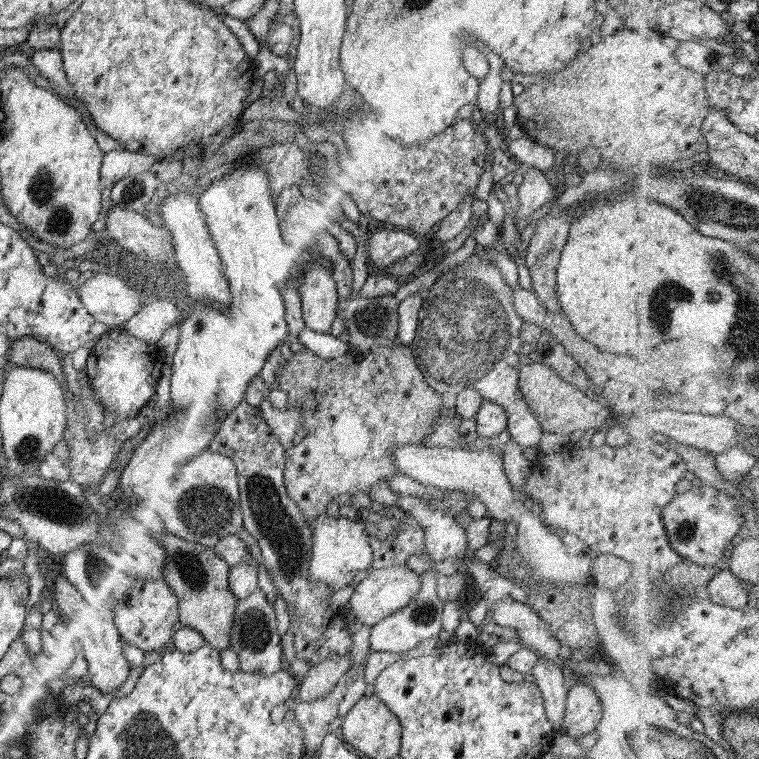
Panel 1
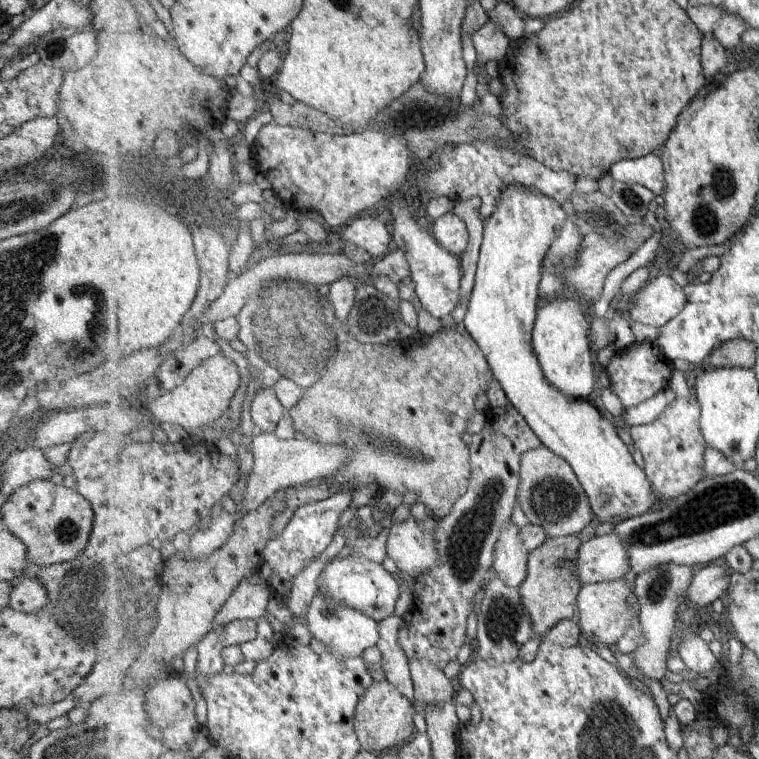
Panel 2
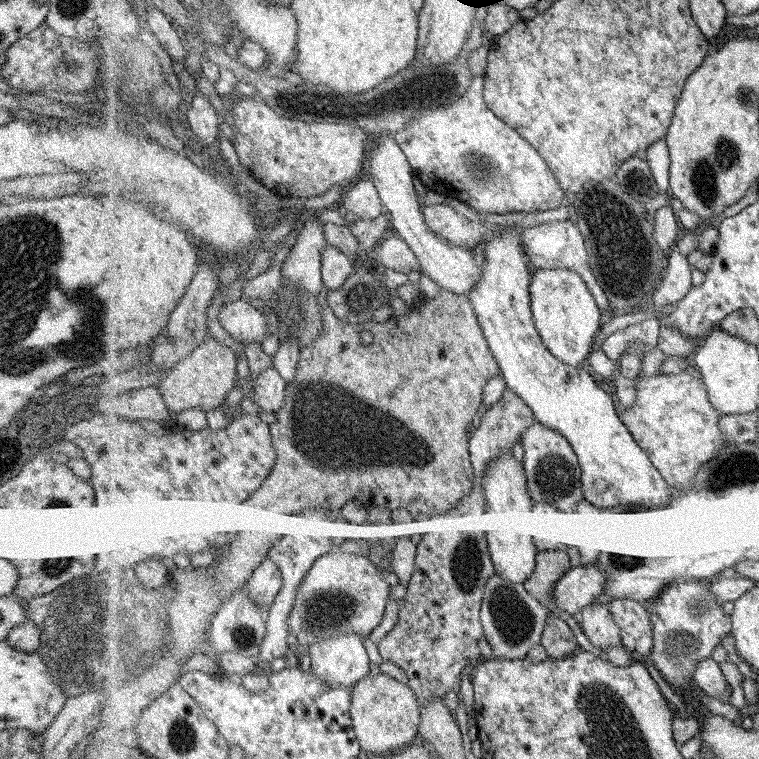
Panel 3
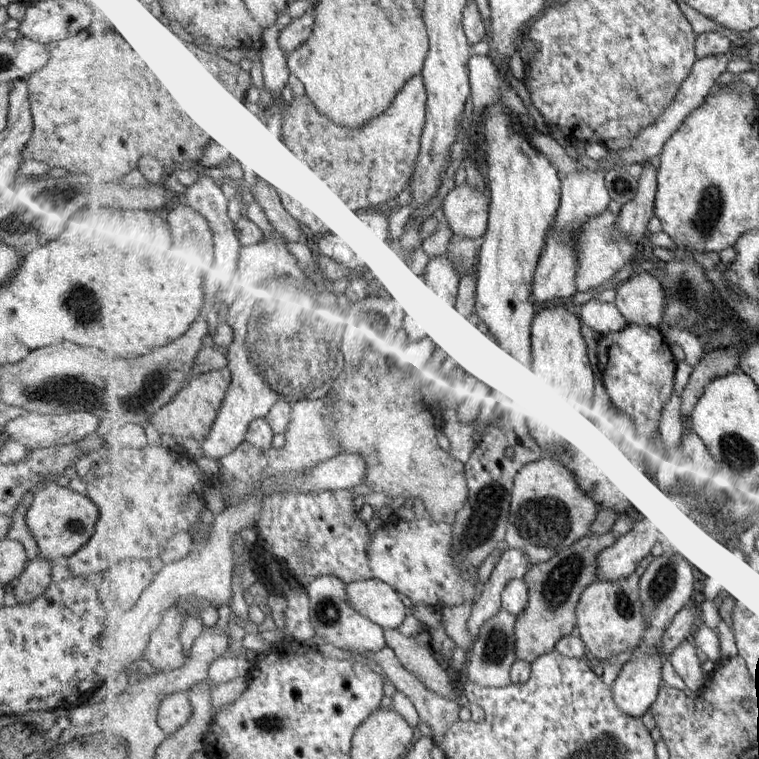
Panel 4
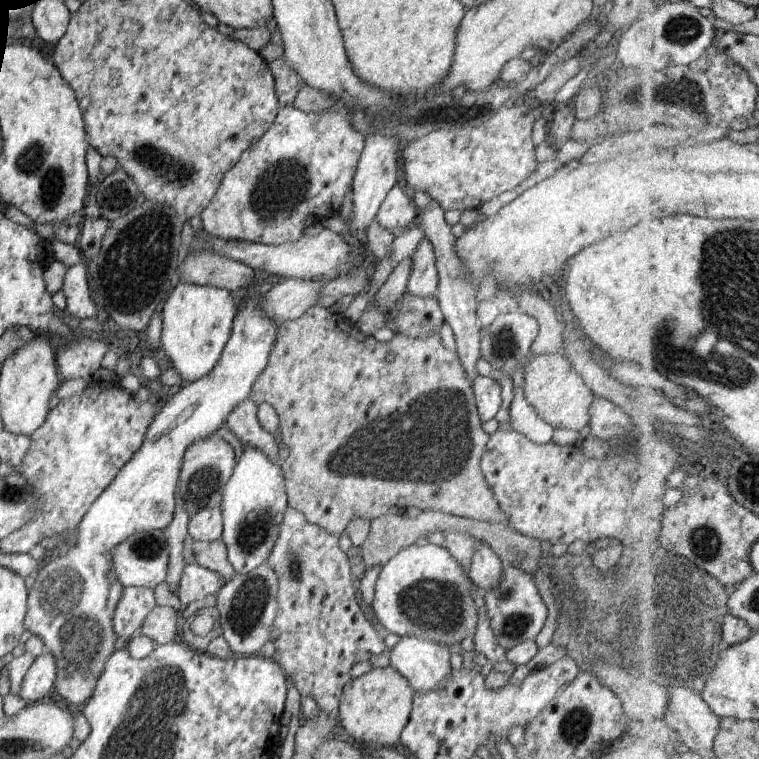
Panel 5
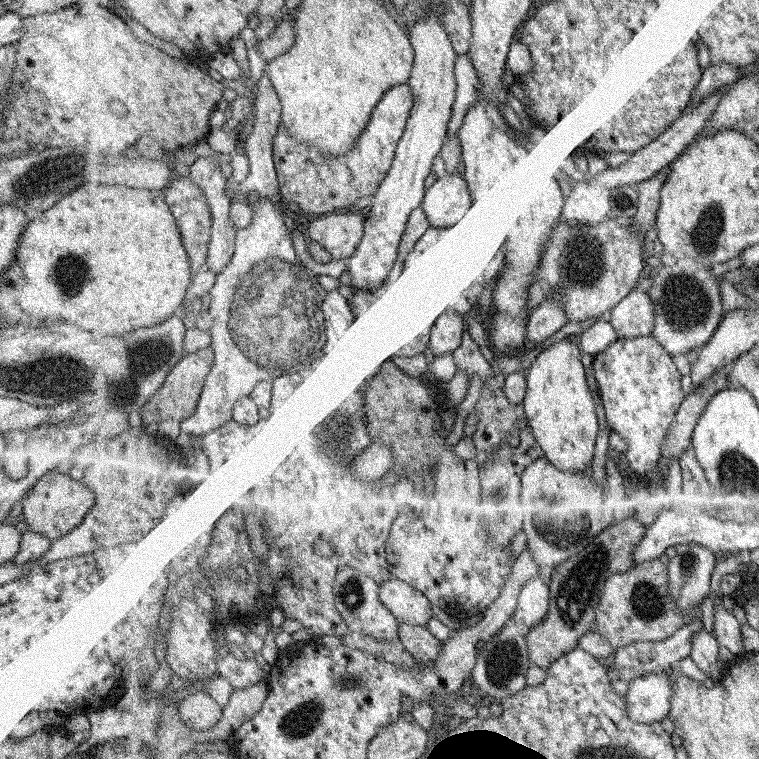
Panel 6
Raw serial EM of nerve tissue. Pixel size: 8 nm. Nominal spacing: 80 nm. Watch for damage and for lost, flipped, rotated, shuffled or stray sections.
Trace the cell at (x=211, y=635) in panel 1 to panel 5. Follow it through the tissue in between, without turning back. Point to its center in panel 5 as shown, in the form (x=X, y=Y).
(x=211, y=555)

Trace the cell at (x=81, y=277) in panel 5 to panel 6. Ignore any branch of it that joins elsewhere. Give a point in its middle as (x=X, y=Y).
(x=634, y=317)

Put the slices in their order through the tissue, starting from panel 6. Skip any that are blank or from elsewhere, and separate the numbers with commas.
6, 4, 1, 2, 3, 5

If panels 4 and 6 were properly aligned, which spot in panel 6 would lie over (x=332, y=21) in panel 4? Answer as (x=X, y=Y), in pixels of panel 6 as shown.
(x=308, y=34)

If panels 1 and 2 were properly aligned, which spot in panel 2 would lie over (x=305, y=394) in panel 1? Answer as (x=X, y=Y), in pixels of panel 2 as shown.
(x=450, y=389)

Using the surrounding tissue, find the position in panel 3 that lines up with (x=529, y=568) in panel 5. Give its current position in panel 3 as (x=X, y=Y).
(x=229, y=580)

